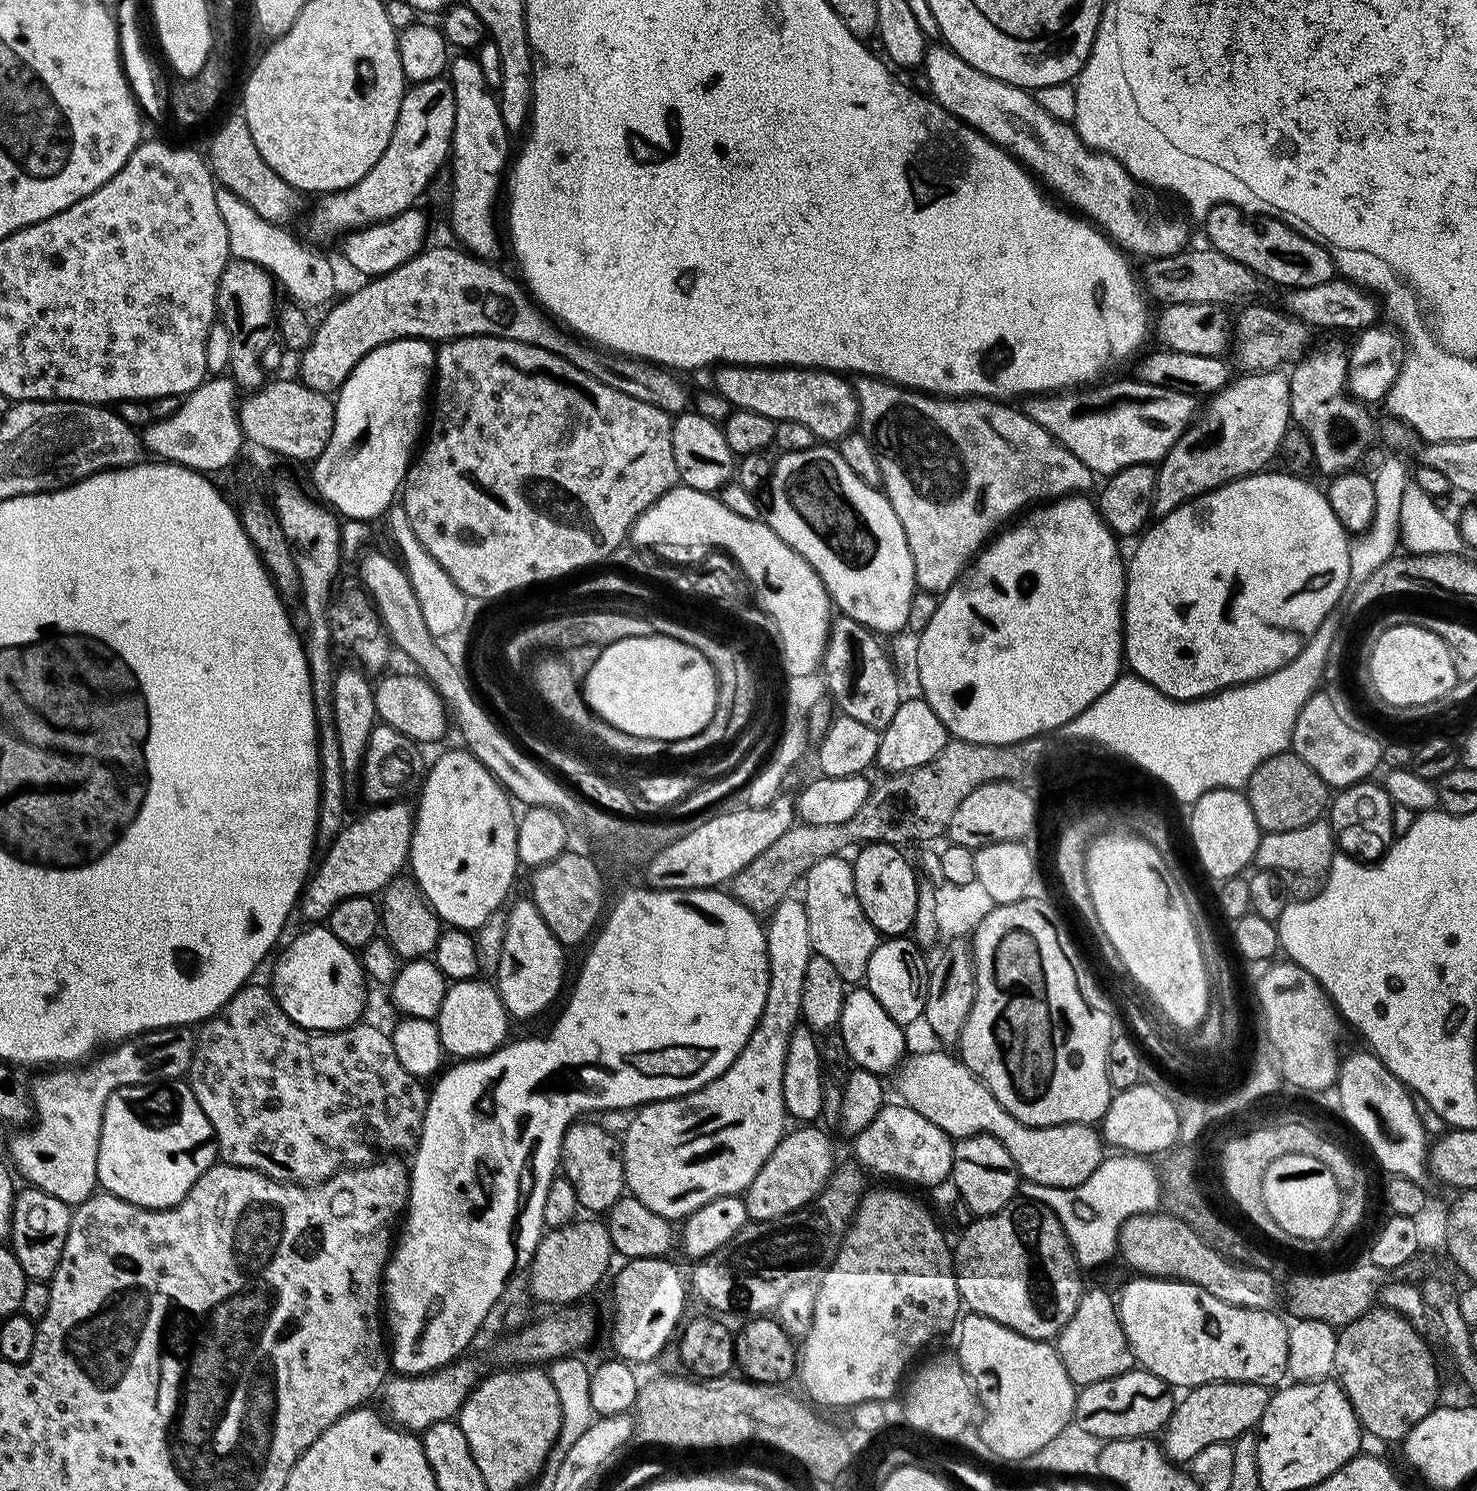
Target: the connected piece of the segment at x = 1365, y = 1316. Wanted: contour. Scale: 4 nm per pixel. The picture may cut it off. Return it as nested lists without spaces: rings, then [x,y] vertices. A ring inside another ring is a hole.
[[[1373,1307],[1364,1312],[1354,1322],[1339,1329],[1334,1350],[1335,1379],[1348,1396],[1350,1406],[1358,1418],[1361,1429],[1380,1440],[1403,1441],[1406,1434],[1426,1414],[1437,1407],[1440,1396],[1440,1372],[1436,1369],[1436,1360],[1428,1349],[1425,1337],[1406,1317],[1399,1316],[1391,1308]]]

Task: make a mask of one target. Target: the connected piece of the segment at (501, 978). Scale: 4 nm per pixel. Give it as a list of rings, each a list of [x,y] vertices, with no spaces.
[[[531,899],[520,900],[512,909],[506,912],[508,921],[506,922],[506,942],[502,942],[502,958],[498,962],[494,973],[494,987],[500,994],[505,1008],[508,1009],[509,1017],[516,1016],[536,1016],[539,1012],[544,1012],[556,1000],[556,995],[560,992],[560,987],[564,984],[564,952],[565,945],[546,926],[542,914],[533,906]]]

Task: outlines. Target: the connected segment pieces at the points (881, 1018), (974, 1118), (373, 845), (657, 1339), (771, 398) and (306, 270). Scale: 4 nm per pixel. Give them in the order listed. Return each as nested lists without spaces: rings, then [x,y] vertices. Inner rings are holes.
[[[856,986],[844,997],[842,1018],[838,1025],[838,1033],[844,1039],[844,1048],[848,1051],[851,1062],[857,1068],[864,1068],[868,1072],[885,1074],[897,1067],[905,1059],[904,1032],[905,1029],[886,1010],[882,1010],[882,1002],[874,998],[867,987]]]
[[[920,1052],[917,1056],[909,1055],[899,1065],[900,1077],[896,1080],[896,1088],[900,1091],[899,1099],[909,1108],[918,1110],[922,1118],[930,1118],[934,1126],[938,1126],[953,1141],[962,1141],[974,1135],[992,1135],[1009,1151],[1016,1170],[1029,1184],[1050,1186],[1051,1188],[1076,1188],[1105,1160],[1106,1141],[1099,1131],[1090,1124],[1055,1124],[1045,1128],[1031,1128],[1014,1118],[994,1098],[994,1094],[980,1079],[965,1066],[964,1061],[948,1052]]]
[[[404,802],[377,804],[367,809],[365,816],[345,823],[344,829],[319,857],[314,871],[309,875],[298,901],[298,912],[308,922],[324,922],[346,898],[371,896],[384,891],[392,879],[405,871],[410,860],[414,814]]]
[[[658,1256],[628,1260],[612,1284],[613,1353],[633,1366],[654,1359],[667,1346],[668,1339],[677,1335],[685,1319],[686,1280],[670,1261]]]
[[[725,364],[715,372],[715,391],[721,392],[733,409],[754,410],[754,414],[763,414],[774,421],[803,422],[814,430],[820,442],[838,442],[857,427],[860,403],[856,401],[855,387],[847,384],[843,375],[823,368],[749,368],[742,364]]]
[[[223,190],[217,191],[218,214],[222,214],[222,222],[226,222],[226,234],[228,235],[228,251],[235,259],[249,260],[254,262],[260,268],[265,268],[268,275],[272,277],[277,285],[280,284],[289,292],[291,299],[301,306],[308,304],[327,305],[333,299],[332,291],[336,288],[336,276],[332,273],[332,264],[320,252],[315,252],[312,248],[307,248],[300,240],[295,240],[287,231],[287,227],[272,224],[266,218],[254,214],[246,202],[242,202],[232,192]]]

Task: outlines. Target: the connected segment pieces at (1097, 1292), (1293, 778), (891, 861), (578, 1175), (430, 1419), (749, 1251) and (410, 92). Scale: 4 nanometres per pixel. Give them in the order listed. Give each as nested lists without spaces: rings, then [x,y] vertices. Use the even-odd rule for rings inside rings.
[[[1092,1288],[1089,1292],[1087,1289],[1081,1295],[1074,1318],[1066,1322],[1054,1341],[1054,1347],[1062,1366],[1066,1366],[1066,1374],[1070,1374],[1072,1383],[1077,1386],[1102,1382],[1134,1368],[1132,1347],[1122,1330],[1117,1301],[1113,1297],[1111,1300],[1100,1288]]]
[[[1281,754],[1266,758],[1248,779],[1246,795],[1250,802],[1250,810],[1254,810],[1254,818],[1258,822],[1261,833],[1298,830],[1321,819],[1329,807],[1328,783],[1312,769],[1307,759],[1299,760],[1292,755]]]
[[[868,842],[861,848],[864,849],[857,854],[856,860],[851,861],[854,890],[858,894],[858,902],[866,914],[866,918],[881,937],[903,937],[915,922],[919,890],[917,869],[914,867],[913,861],[911,864],[900,853],[903,851],[895,844]]]
[[[584,1123],[571,1124],[566,1130],[560,1147],[560,1168],[563,1176],[574,1186],[581,1209],[588,1214],[604,1214],[626,1192],[621,1141],[617,1137],[615,1140],[600,1124]]]
[[[457,1358],[451,1364],[422,1376],[393,1375],[382,1389],[383,1411],[387,1419],[413,1434],[423,1434],[430,1426],[434,1426],[434,1422],[453,1419],[482,1379],[479,1362],[464,1359]]]
[[[837,1163],[832,1169],[832,1175],[824,1183],[824,1189],[804,1207],[780,1216],[777,1220],[753,1220],[738,1234],[734,1234],[734,1238],[730,1238],[726,1246],[714,1250],[714,1254],[710,1254],[704,1260],[695,1261],[691,1265],[693,1267],[692,1280],[690,1276],[691,1295],[693,1292],[708,1307],[705,1309],[716,1314],[730,1311],[732,1304],[740,1312],[768,1314],[771,1313],[768,1312],[771,1308],[779,1309],[782,1298],[797,1291],[801,1287],[799,1284],[808,1284],[812,1279],[815,1281],[836,1257],[840,1243],[844,1241],[844,1235],[848,1233],[848,1226],[852,1222],[852,1217],[856,1215],[860,1199],[864,1197],[866,1191],[865,1169],[859,1163],[851,1163]]]
[[[447,79],[427,80],[421,84],[412,84],[405,91],[402,98],[402,106],[398,110],[398,122],[394,126],[394,134],[390,138],[390,146],[374,162],[370,174],[362,178],[354,186],[350,186],[344,192],[330,192],[319,197],[320,200],[312,208],[312,217],[308,224],[316,231],[316,236],[320,240],[332,240],[343,237],[345,234],[357,229],[366,228],[369,224],[381,224],[383,220],[394,218],[402,214],[406,209],[413,207],[417,203],[416,199],[428,188],[428,183],[440,172],[440,167],[449,163],[452,155],[452,135],[454,134],[454,90]],[[356,196],[356,200],[364,208],[372,208],[365,216],[352,216],[349,220],[344,220],[348,216],[348,203]]]

